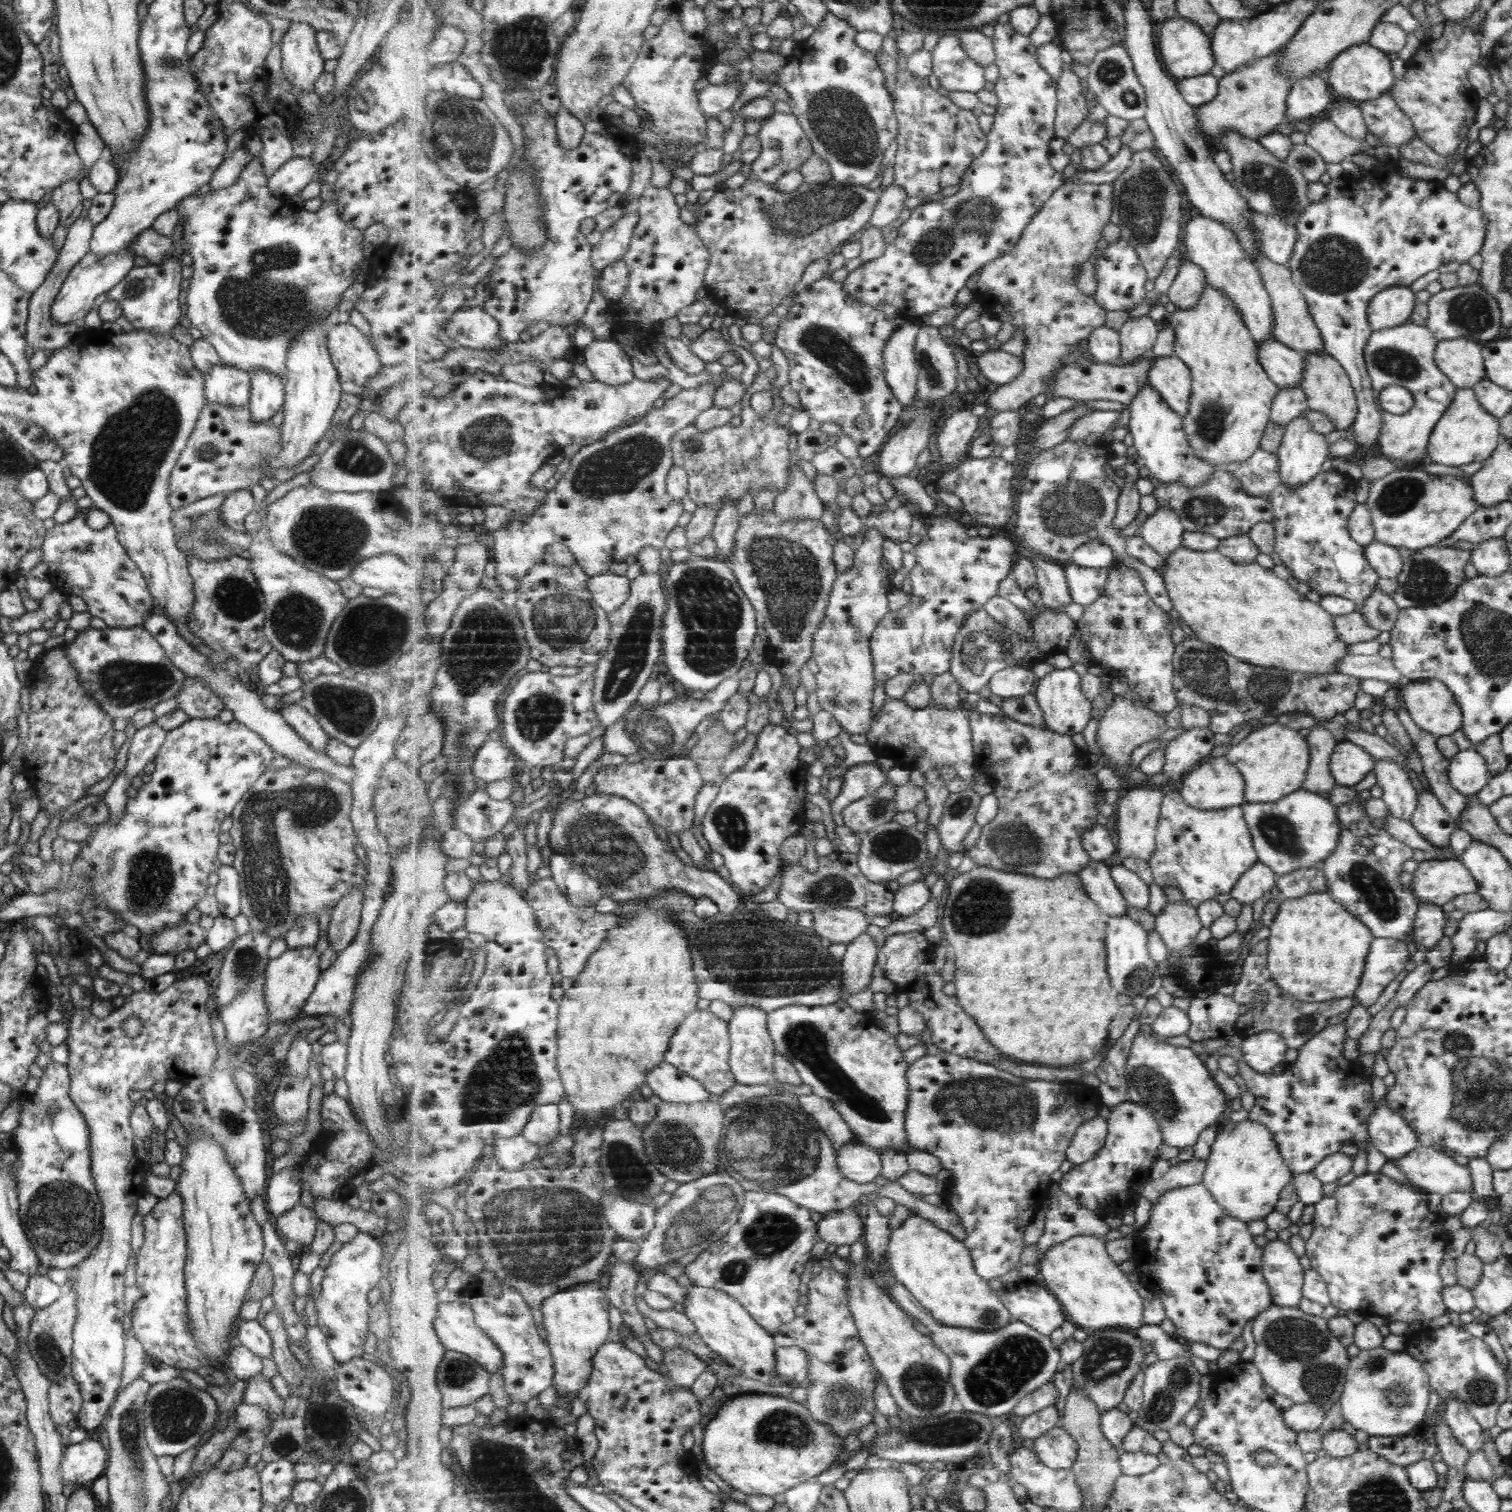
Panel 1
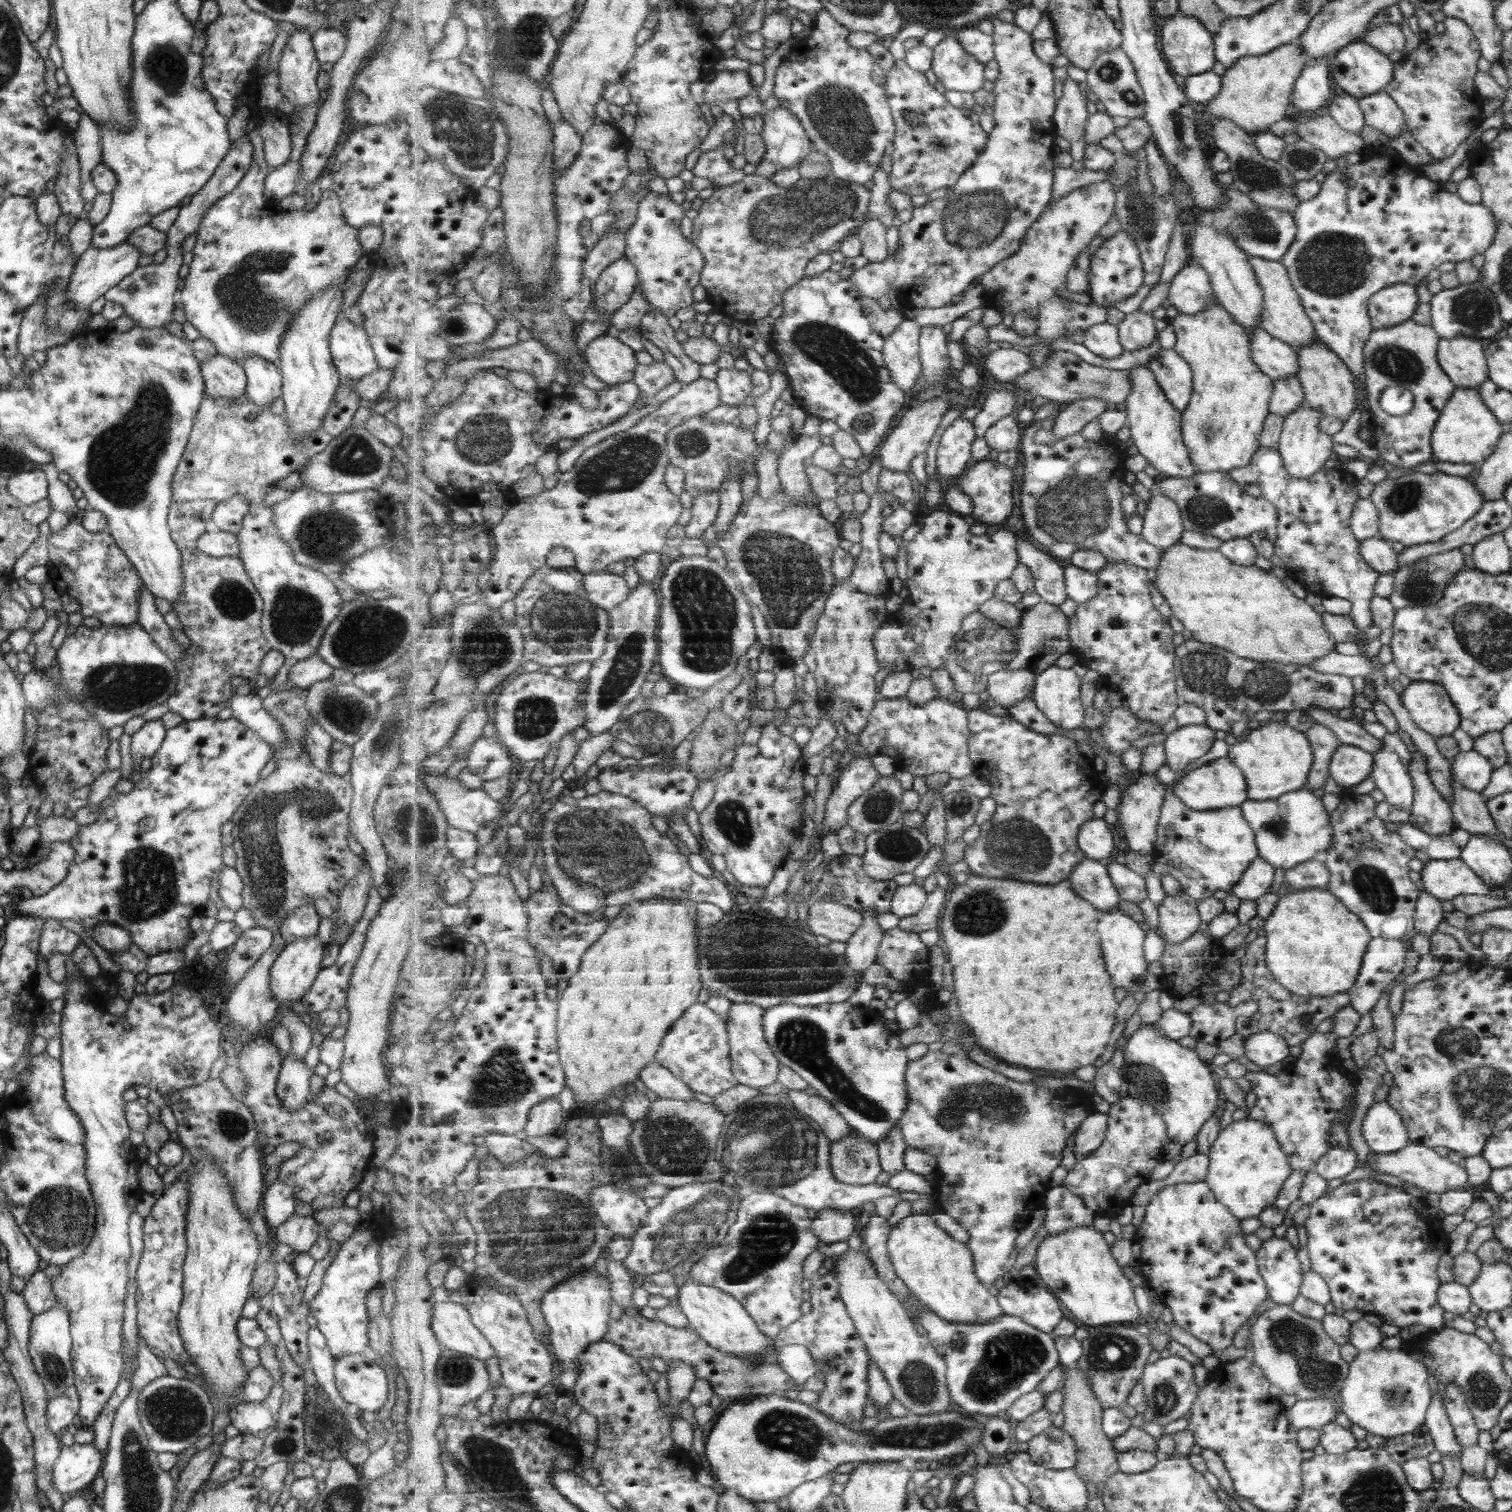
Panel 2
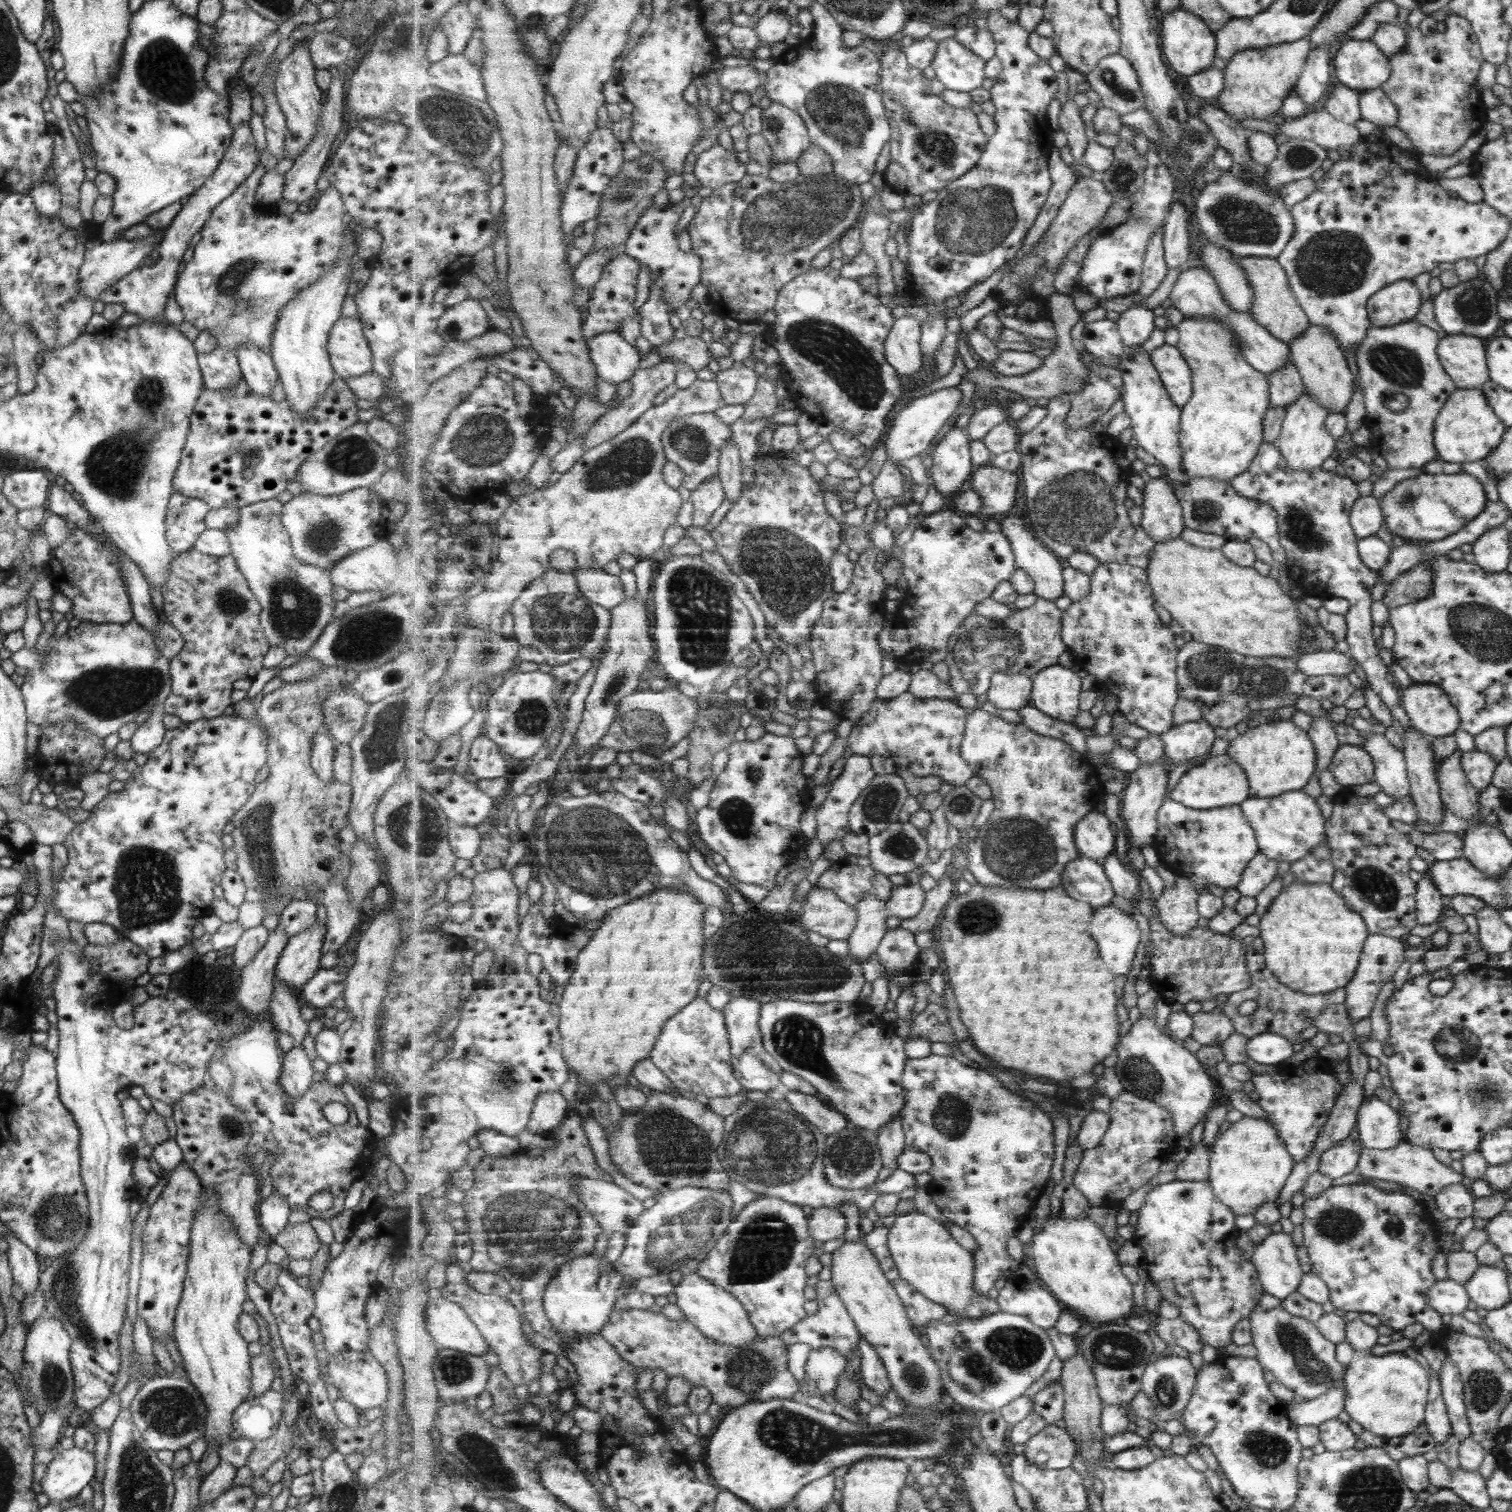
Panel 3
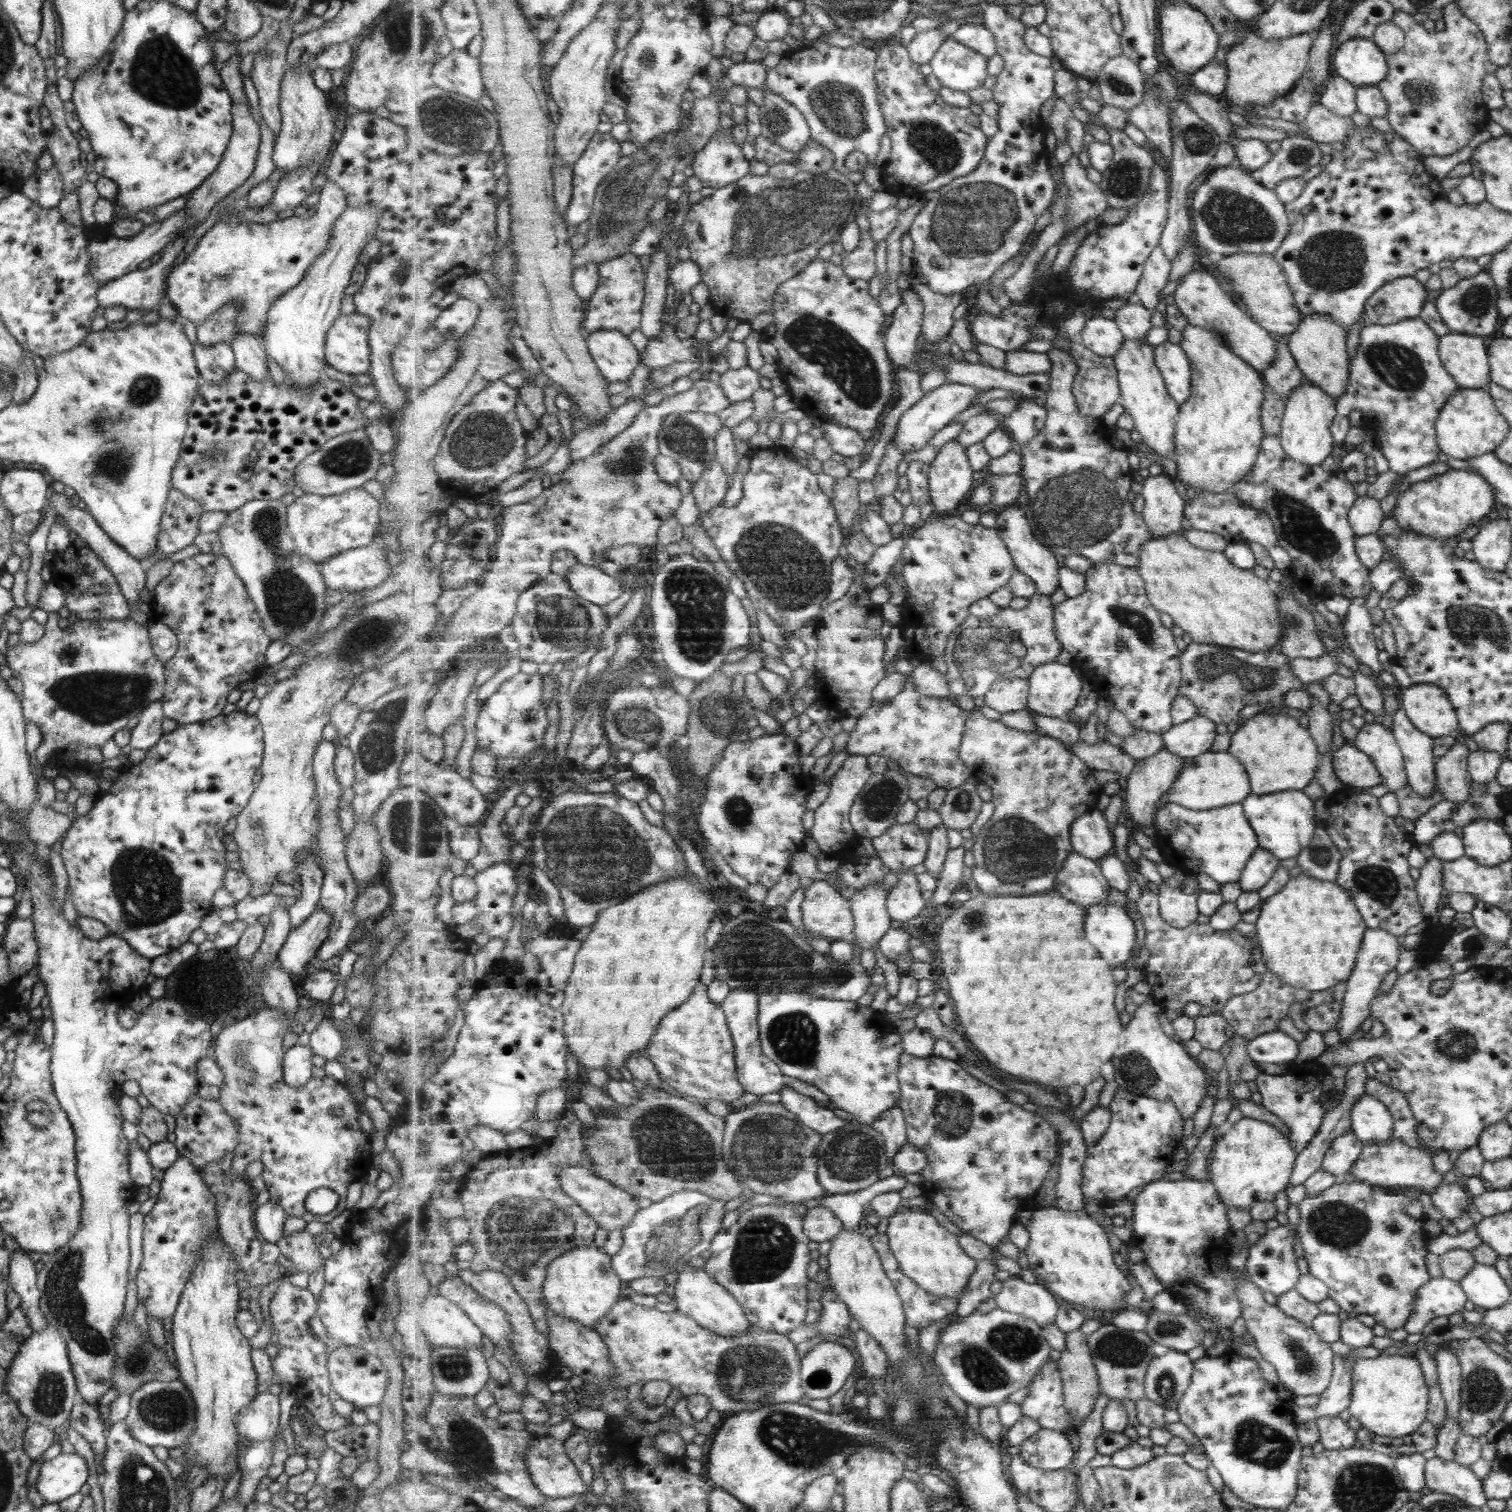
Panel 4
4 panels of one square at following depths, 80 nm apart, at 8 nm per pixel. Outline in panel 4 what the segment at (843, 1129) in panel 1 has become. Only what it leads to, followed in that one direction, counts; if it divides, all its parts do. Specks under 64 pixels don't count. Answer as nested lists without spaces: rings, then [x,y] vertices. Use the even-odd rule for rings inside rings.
[[[785,1085],[781,1090],[781,1101],[806,1126],[826,1135],[842,1129],[849,1122],[837,1116],[836,1110],[821,1106],[809,1095],[801,1094],[793,1087]]]

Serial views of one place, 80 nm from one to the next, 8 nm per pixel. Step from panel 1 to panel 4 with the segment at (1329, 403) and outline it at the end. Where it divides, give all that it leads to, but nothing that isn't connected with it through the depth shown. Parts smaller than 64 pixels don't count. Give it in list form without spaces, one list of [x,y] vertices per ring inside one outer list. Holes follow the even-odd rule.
[[[1310,314],[1301,317],[1295,330],[1286,337],[1286,343],[1293,357],[1297,370],[1303,380],[1312,382],[1335,402],[1341,396],[1349,380],[1348,356],[1345,349],[1346,332],[1329,314]]]

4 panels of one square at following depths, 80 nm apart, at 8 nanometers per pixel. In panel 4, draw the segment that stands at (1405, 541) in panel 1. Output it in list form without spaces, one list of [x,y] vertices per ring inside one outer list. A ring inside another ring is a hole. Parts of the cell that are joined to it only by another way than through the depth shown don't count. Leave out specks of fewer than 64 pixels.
[[[1449,469],[1443,474],[1412,482],[1409,488],[1399,492],[1391,511],[1397,526],[1403,532],[1409,531],[1433,538],[1451,538],[1477,524],[1493,509],[1492,488],[1477,473],[1459,469]]]

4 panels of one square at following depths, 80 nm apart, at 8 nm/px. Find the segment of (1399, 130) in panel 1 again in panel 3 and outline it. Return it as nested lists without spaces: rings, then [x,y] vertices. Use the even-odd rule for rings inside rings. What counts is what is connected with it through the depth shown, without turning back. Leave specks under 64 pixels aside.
[[[1377,87],[1358,94],[1358,107],[1360,118],[1373,122],[1375,126],[1394,126],[1397,120],[1397,109],[1385,96],[1385,93]]]

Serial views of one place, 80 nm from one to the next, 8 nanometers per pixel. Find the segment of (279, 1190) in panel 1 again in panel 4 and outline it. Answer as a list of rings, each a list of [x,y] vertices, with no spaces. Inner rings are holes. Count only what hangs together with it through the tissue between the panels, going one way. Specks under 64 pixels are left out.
[[[266,1202],[255,1207],[253,1211],[253,1223],[255,1231],[262,1241],[277,1243],[283,1237],[283,1225],[286,1220],[285,1212],[275,1203]]]

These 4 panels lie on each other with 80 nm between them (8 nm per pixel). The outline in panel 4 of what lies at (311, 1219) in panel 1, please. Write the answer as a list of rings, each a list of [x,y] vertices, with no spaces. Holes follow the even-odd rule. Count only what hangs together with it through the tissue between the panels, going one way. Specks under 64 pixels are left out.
[[[303,1228],[302,1231],[293,1232],[285,1238],[281,1237],[276,1245],[281,1256],[291,1261],[297,1273],[306,1272],[311,1275],[317,1269],[321,1270],[324,1265],[317,1250],[320,1242],[321,1239],[313,1238]]]

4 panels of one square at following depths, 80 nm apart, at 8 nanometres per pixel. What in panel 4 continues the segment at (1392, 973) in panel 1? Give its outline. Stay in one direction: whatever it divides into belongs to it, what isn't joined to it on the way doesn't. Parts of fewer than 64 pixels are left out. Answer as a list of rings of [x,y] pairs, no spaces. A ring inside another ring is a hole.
[[[1366,928],[1363,931],[1353,968],[1344,982],[1345,991],[1340,1000],[1340,1013],[1336,1022],[1336,1031],[1340,1041],[1360,1030],[1361,1022],[1370,1016],[1371,999],[1377,996],[1383,976],[1397,964],[1397,956],[1401,950],[1400,939],[1378,928]]]

